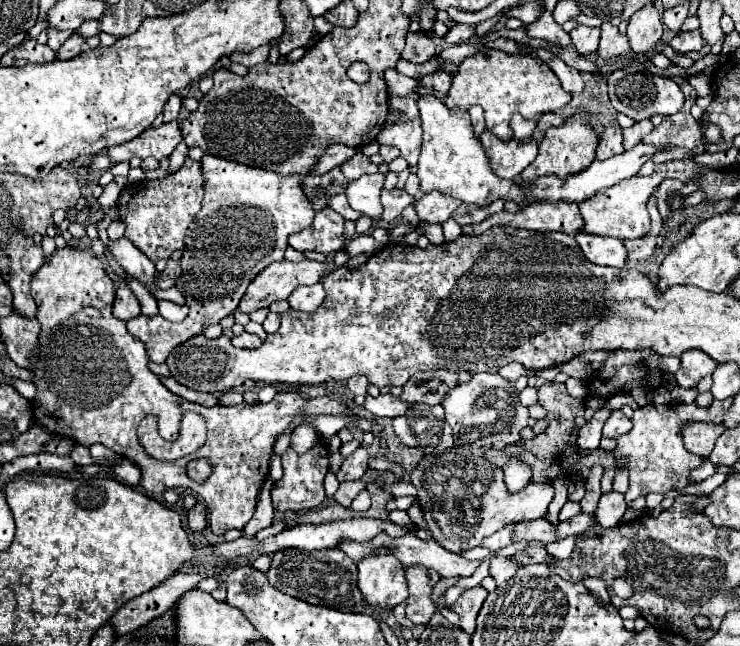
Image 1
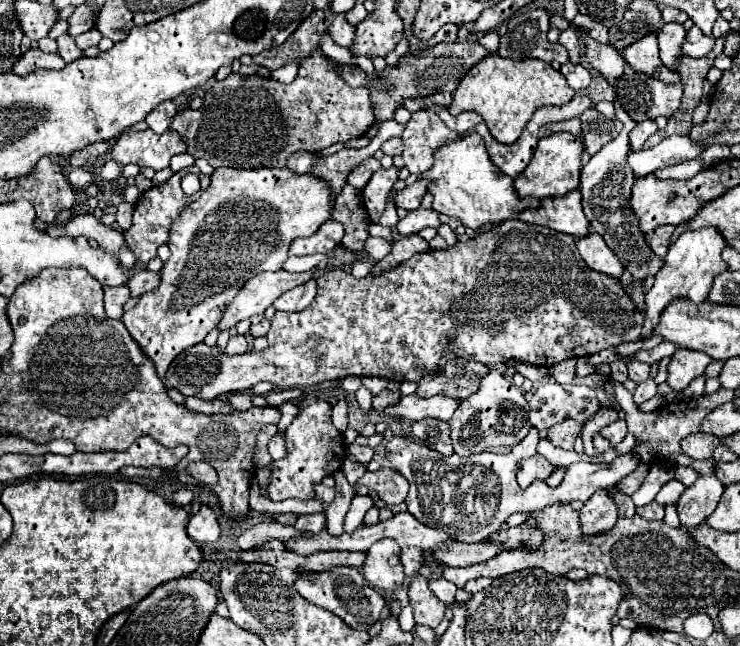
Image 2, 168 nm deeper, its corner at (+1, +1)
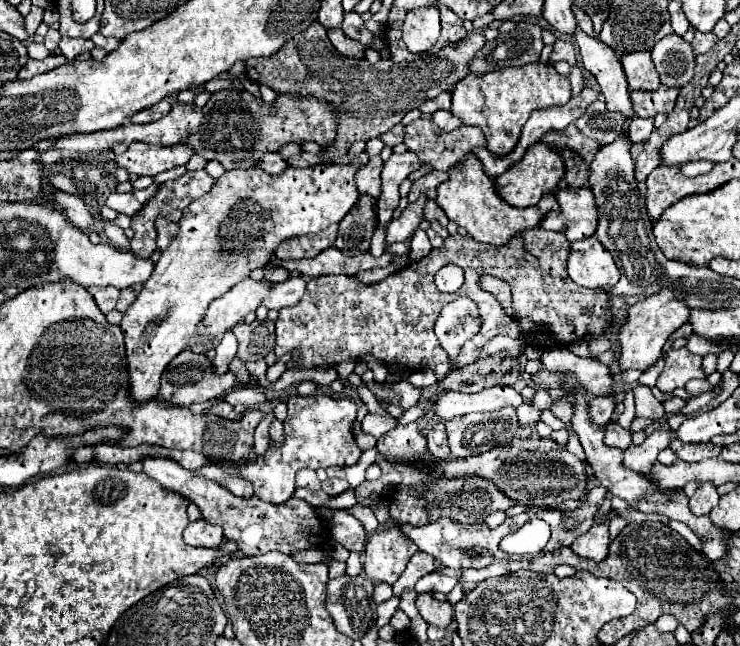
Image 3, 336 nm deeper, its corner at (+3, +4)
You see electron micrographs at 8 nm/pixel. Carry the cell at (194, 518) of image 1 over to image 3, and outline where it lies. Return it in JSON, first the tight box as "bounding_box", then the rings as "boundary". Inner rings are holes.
{"bounding_box":[183,518,223,548],"boundary":[[[203,518],[189,522],[189,526],[183,532],[183,538],[189,546],[205,546],[205,548],[217,548],[223,540],[223,530]]]}

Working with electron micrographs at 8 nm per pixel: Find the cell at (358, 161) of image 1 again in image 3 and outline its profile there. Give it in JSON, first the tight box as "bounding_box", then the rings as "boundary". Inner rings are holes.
{"bounding_box":[355,156,383,198],"boundary":[[[375,156],[355,174],[355,182],[357,182],[359,192],[367,192],[373,198],[379,196],[379,188],[381,188],[379,174],[381,174],[381,168],[383,168],[383,160],[381,160],[381,156]]]}

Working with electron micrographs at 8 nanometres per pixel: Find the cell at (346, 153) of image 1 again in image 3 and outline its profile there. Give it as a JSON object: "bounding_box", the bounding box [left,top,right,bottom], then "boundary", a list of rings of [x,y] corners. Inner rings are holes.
{"bounding_box":[257,152,289,174],"boundary":[[[271,152],[271,154],[263,156],[257,166],[263,168],[265,172],[269,172],[269,174],[283,174],[289,168],[287,160],[281,154],[277,154],[277,152]]]}

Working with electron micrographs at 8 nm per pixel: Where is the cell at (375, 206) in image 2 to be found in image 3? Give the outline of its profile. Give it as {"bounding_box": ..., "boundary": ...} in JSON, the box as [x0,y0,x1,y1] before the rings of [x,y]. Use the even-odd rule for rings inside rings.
{"bounding_box":[377,152,419,225],"boundary":[[[405,152],[401,156],[393,154],[381,172],[381,194],[377,198],[377,219],[382,225],[391,222],[393,210],[399,204],[399,184],[419,168],[419,160],[415,154]]]}

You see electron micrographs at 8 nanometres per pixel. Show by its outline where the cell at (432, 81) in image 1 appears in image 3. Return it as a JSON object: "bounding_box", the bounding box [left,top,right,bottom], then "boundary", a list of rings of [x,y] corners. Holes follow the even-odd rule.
{"bounding_box":[423,94,451,110],"boundary":[[[439,94],[435,100],[427,100],[423,104],[423,108],[443,108],[443,110],[449,110],[449,104],[451,104],[451,94]]]}

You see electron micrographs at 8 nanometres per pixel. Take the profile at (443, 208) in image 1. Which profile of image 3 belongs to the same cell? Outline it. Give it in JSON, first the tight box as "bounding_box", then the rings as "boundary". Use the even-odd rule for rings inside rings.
{"bounding_box":[387,194,429,244],"boundary":[[[425,194],[419,196],[419,200],[413,202],[413,204],[409,204],[409,206],[401,212],[399,218],[391,220],[391,224],[389,224],[389,228],[387,228],[387,244],[407,242],[407,240],[415,234],[419,222],[423,220],[423,208],[425,208],[427,200],[429,200],[429,198],[427,198]]]}

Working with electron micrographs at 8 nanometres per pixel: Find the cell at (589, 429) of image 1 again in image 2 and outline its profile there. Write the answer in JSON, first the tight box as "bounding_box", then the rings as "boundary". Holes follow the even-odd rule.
{"bounding_box":[633,375,657,405],"boundary":[[[651,375],[647,381],[643,381],[643,383],[639,383],[639,385],[637,385],[637,389],[635,389],[633,397],[635,397],[635,403],[637,403],[637,405],[641,405],[641,403],[649,401],[655,393],[657,393],[657,383],[655,383],[655,377]]]}

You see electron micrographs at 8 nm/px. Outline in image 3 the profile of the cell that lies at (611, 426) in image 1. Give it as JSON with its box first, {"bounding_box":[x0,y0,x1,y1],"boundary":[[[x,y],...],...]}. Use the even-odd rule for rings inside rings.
{"bounding_box":[605,422,631,450],"boundary":[[[609,422],[605,426],[605,444],[625,450],[631,444],[631,434],[625,428],[621,428],[617,422]]]}

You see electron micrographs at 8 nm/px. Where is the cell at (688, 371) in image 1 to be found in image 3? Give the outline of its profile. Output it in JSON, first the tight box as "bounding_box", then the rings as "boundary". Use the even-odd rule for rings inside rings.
{"bounding_box":[657,348,705,392],"boundary":[[[687,348],[669,350],[665,356],[665,368],[657,378],[657,388],[661,392],[673,392],[675,388],[683,388],[693,378],[705,378],[701,370],[703,356],[687,352]]]}

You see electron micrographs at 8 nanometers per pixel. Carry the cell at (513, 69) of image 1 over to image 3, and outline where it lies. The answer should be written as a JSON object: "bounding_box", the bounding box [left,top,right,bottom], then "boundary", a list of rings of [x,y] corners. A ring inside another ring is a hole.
{"bounding_box":[451,64,571,154],"boundary":[[[525,64],[519,68],[501,68],[487,74],[469,74],[453,90],[451,112],[463,120],[463,124],[479,126],[485,130],[487,148],[493,154],[511,152],[521,136],[521,128],[529,114],[537,108],[555,104],[567,104],[571,100],[571,88],[567,76],[561,76],[551,64]]]}

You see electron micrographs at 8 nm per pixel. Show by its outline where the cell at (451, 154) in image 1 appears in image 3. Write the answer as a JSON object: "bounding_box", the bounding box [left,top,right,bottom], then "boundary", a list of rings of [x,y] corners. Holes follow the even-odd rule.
{"bounding_box":[435,152,559,244],"boundary":[[[471,152],[465,154],[463,160],[449,170],[449,180],[437,186],[435,202],[439,204],[439,208],[447,214],[451,222],[455,222],[457,226],[463,226],[471,238],[475,238],[477,242],[485,242],[485,244],[507,244],[507,240],[513,234],[523,232],[525,228],[537,226],[543,214],[547,214],[549,210],[559,210],[559,204],[553,194],[543,196],[539,204],[527,206],[527,208],[515,208],[507,204],[499,196],[495,188],[495,180],[487,176],[481,160]]]}

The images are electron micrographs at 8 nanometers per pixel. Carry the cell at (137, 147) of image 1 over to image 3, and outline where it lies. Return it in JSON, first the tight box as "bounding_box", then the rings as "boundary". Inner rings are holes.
{"bounding_box":[117,142,193,176],"boundary":[[[147,142],[129,144],[127,152],[117,156],[117,164],[137,176],[155,176],[173,166],[185,166],[193,150],[187,144],[153,146]]]}

